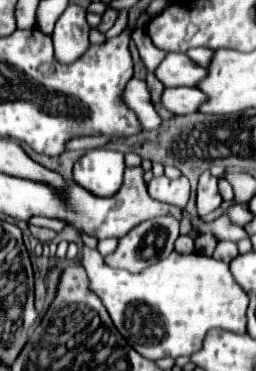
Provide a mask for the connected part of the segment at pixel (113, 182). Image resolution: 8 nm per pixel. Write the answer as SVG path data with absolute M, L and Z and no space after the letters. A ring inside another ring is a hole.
M93 149L85 153L73 167L73 179L93 195L109 197L117 193L123 181L123 153L109 149Z

